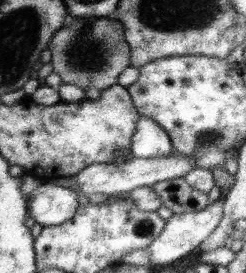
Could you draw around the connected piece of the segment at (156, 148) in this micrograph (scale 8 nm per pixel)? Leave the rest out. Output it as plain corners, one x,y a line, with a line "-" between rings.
138,114
131,144
133,158
151,159
175,153
169,135
153,118
143,114

